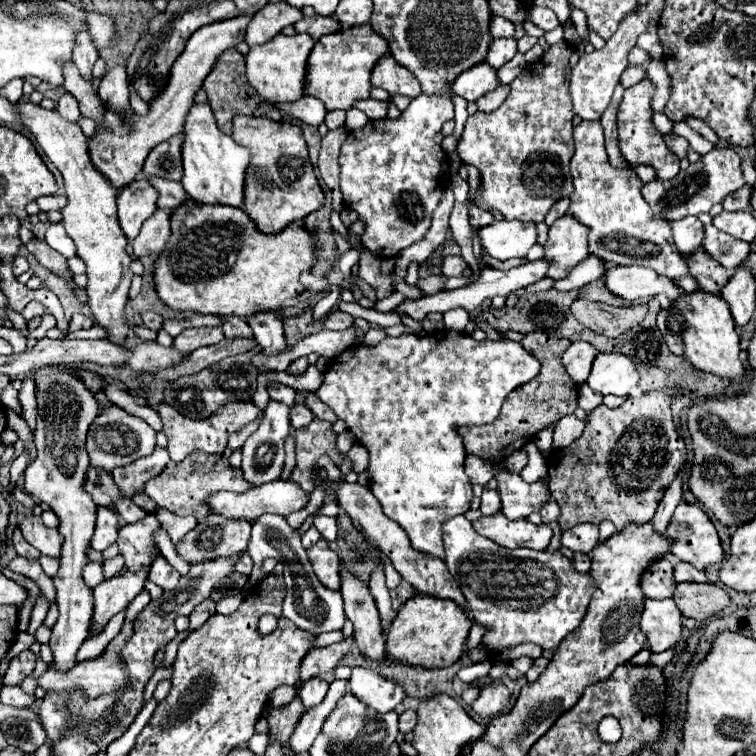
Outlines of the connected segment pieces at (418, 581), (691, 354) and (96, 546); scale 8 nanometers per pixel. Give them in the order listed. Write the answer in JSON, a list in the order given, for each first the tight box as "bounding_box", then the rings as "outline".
[{"bounding_box":[330,482,466,608],"outline":[[[338,482],[338,484],[330,484],[330,486],[334,488],[334,494],[338,498],[342,512],[350,514],[352,520],[356,522],[356,526],[360,526],[366,532],[366,536],[372,538],[380,546],[380,550],[392,560],[394,568],[402,574],[404,580],[408,580],[418,592],[424,592],[424,594],[430,594],[430,596],[436,596],[436,598],[450,598],[458,606],[462,606],[462,608],[466,606],[466,600],[464,600],[458,584],[452,580],[450,572],[446,570],[444,562],[436,560],[436,556],[420,556],[412,548],[408,534],[394,520],[388,520],[388,516],[384,516],[380,502],[376,500],[376,496],[372,496],[372,492],[366,486],[348,484],[348,482]]]},{"bounding_box":[658,290,744,380],"outline":[[[696,290],[684,292],[684,300],[674,300],[670,308],[660,310],[658,328],[668,344],[668,348],[692,362],[698,370],[712,372],[728,380],[744,380],[744,364],[740,360],[740,336],[736,324],[730,316],[728,302],[714,292]]]},{"bounding_box":[92,508,118,552],"outline":[[[98,508],[96,530],[92,536],[92,550],[104,552],[118,536],[118,516],[110,508]]]}]

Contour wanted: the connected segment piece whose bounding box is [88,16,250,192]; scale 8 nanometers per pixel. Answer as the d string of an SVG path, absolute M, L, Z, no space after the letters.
M236 16L230 20L214 22L212 26L200 28L188 40L180 58L176 58L176 62L172 64L170 78L168 78L164 92L160 92L160 96L156 96L148 102L146 116L134 114L132 128L128 128L128 124L124 124L124 120L120 120L120 116L112 116L112 112L108 112L108 108L104 110L104 120L96 126L96 134L88 140L88 152L90 152L90 160L92 160L94 168L100 170L100 174L106 176L106 180L110 180L110 184L118 192L122 188L126 188L126 184L136 180L136 176L142 172L146 156L150 154L150 150L154 146L158 146L160 142L166 142L168 138L182 132L182 124L188 114L188 108L194 104L194 94L200 90L204 78L210 74L216 58L226 48L232 48L244 40L244 30L248 26L248 20L250 20L250 16Z

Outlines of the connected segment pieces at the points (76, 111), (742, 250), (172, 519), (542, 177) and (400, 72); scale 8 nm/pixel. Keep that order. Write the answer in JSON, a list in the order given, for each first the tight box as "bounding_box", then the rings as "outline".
[{"bounding_box":[58,94,80,122],"outline":[[[64,94],[58,100],[58,112],[68,122],[78,122],[80,120],[80,104],[76,104],[76,98],[72,94]]]},{"bounding_box":[702,224,750,270],"outline":[[[708,224],[704,228],[704,244],[702,244],[702,248],[716,262],[720,262],[728,270],[738,268],[746,260],[746,256],[750,252],[750,244],[746,244],[742,240],[736,240],[734,236],[728,236],[728,234],[716,230],[712,224]]]},{"bounding_box":[154,508,196,544],"outline":[[[156,508],[154,514],[158,516],[160,526],[166,528],[166,532],[172,538],[174,544],[178,544],[182,540],[182,536],[196,526],[196,518],[194,516],[184,516],[182,518],[182,516],[176,516],[176,514],[172,514],[172,512],[164,510],[164,508]]]},{"bounding_box":[458,42,574,222],"outline":[[[558,42],[550,46],[544,56],[524,68],[514,82],[510,84],[510,94],[504,104],[490,112],[476,112],[468,118],[462,142],[458,144],[458,152],[466,164],[472,164],[482,174],[481,188],[476,192],[476,205],[484,210],[496,208],[500,210],[506,220],[522,220],[522,222],[542,222],[552,208],[554,202],[560,198],[570,196],[572,192],[572,176],[570,176],[570,158],[574,154],[574,140],[572,140],[572,100],[568,92],[568,58],[572,50],[568,42]]]},{"bounding_box":[372,54,420,98],"outline":[[[388,54],[376,62],[372,70],[372,86],[384,88],[390,94],[404,94],[408,98],[416,98],[420,94],[420,82],[416,76],[412,76],[408,68],[396,64]]]}]

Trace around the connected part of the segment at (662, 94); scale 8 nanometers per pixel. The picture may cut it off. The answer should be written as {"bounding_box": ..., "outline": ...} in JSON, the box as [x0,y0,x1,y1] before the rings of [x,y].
{"bounding_box":[646,60,670,112],"outline":[[[652,60],[648,70],[646,70],[646,78],[652,80],[656,92],[654,92],[654,98],[652,98],[652,108],[662,112],[668,98],[670,98],[670,78],[666,74],[666,68],[664,68],[664,62],[662,60]]]}

